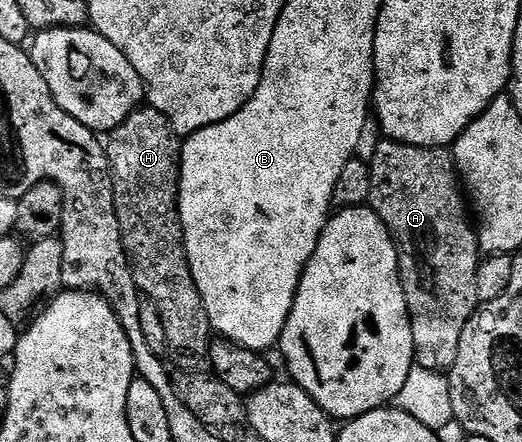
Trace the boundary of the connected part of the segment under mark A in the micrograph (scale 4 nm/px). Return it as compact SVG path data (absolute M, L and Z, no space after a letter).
M385 138L373 159L368 161L368 166L371 174L368 207L385 223L397 243L397 261L401 267L401 285L411 322L416 367L448 373L455 366L455 357L459 355L459 338L479 307L475 294L475 270L479 270L479 262L483 258L481 245L477 243L477 230L467 211L467 200L459 183L457 166L453 163L452 151L420 148Z

